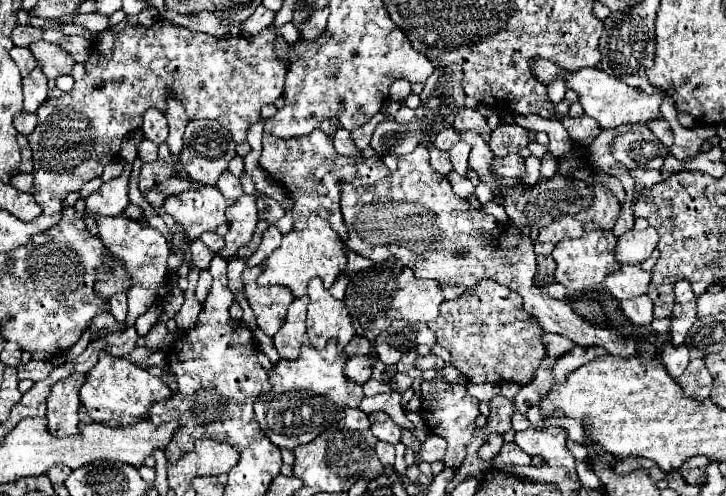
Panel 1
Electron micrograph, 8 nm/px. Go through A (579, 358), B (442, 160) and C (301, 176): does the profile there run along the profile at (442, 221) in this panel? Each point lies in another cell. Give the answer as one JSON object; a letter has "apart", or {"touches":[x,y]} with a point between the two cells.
{"A":{"touches":[593,346]},"B":{"touches":[430,163]},"C":{"touches":[345,224]}}

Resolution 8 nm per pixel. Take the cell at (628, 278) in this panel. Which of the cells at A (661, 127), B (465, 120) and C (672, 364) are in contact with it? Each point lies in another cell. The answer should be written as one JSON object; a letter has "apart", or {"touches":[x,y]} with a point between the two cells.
{"A":"apart","B":"apart","C":"apart"}

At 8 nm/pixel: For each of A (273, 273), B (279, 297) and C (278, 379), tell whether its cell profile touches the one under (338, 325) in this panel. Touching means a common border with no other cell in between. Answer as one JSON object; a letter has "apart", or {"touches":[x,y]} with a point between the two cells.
{"A":{"touches":[322,282]},"B":"apart","C":{"touches":[326,345]}}

